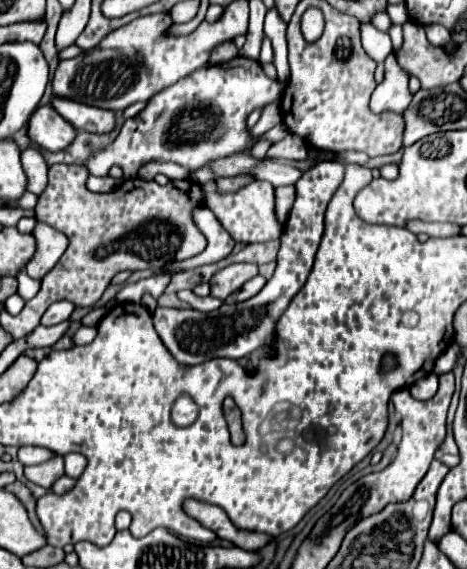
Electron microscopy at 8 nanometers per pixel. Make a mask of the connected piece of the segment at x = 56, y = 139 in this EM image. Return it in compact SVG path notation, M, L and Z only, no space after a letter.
M41 105L27 121L27 135L41 149L61 151L75 139L75 129L51 105Z

